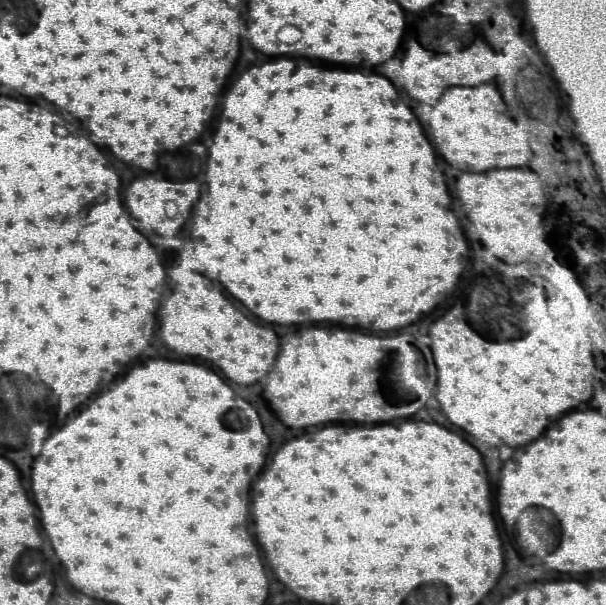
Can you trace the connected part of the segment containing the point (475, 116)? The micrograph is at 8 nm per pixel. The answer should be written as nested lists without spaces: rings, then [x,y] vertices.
[[[449,86],[437,104],[429,106],[423,122],[427,124],[437,150],[451,168],[463,172],[485,172],[491,168],[517,168],[527,166],[531,148],[525,130],[517,120],[505,114],[501,94],[487,86]]]

